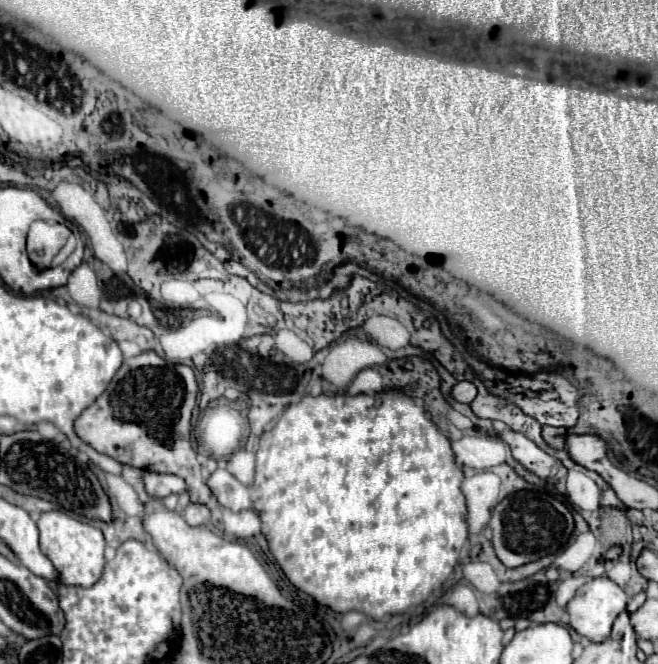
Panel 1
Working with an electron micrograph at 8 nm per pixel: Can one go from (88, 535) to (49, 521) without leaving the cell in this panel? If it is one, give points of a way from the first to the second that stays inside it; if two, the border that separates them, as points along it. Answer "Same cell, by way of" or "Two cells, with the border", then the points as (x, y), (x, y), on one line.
Same cell, by way of (81, 528), (53, 518)

